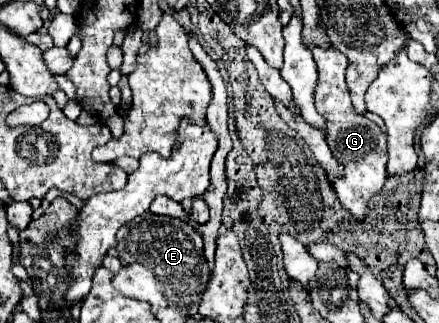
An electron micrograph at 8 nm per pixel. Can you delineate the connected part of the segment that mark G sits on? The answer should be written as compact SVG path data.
M312 48L312 56L318 64L318 86L316 86L316 110L326 116L328 120L328 146L336 160L344 166L344 178L340 182L334 182L334 190L338 194L338 200L342 206L358 220L362 222L366 212L368 212L368 202L382 190L388 172L386 172L386 162L388 162L388 150L386 150L386 134L370 122L366 116L356 114L348 86L344 80L348 58L340 54L336 48Z

